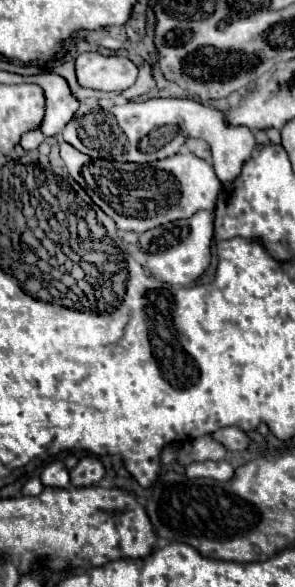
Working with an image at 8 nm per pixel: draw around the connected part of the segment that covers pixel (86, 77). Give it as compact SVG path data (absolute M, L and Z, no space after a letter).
M85 52L75 62L77 80L83 88L123 92L131 88L137 80L137 66L129 58L101 56L95 52Z

